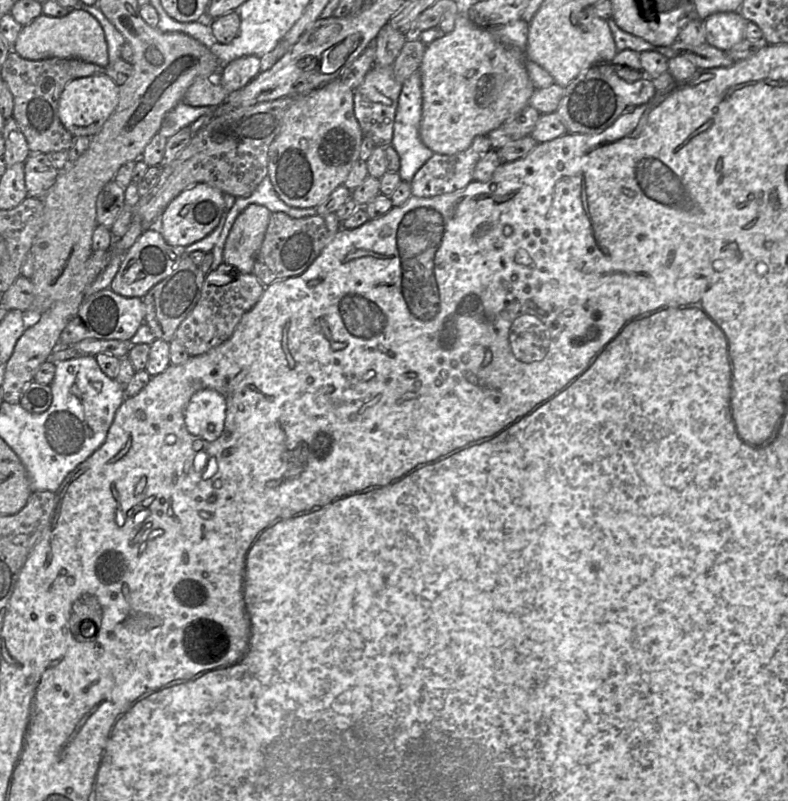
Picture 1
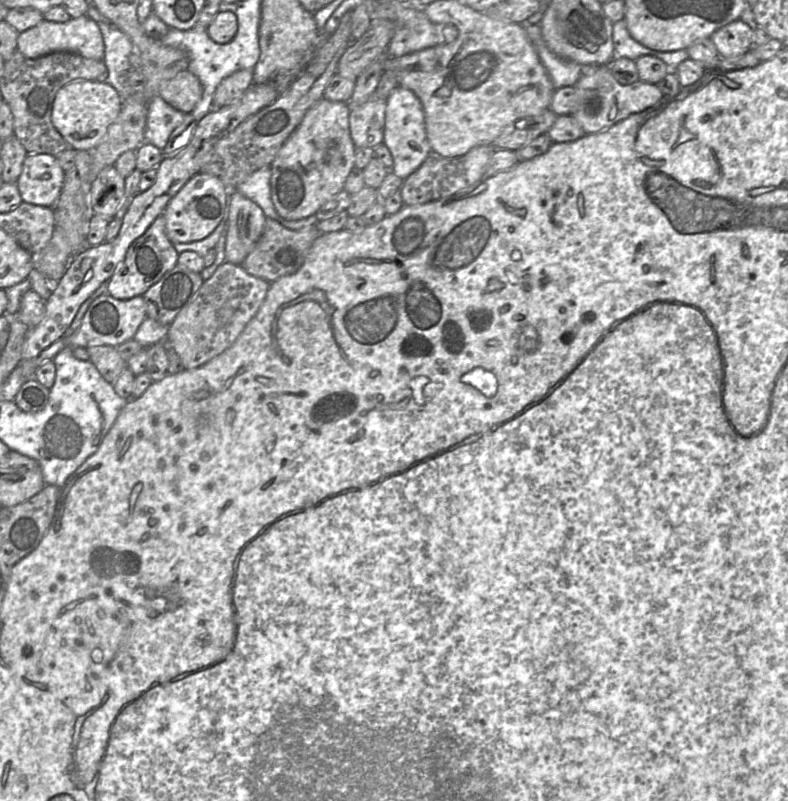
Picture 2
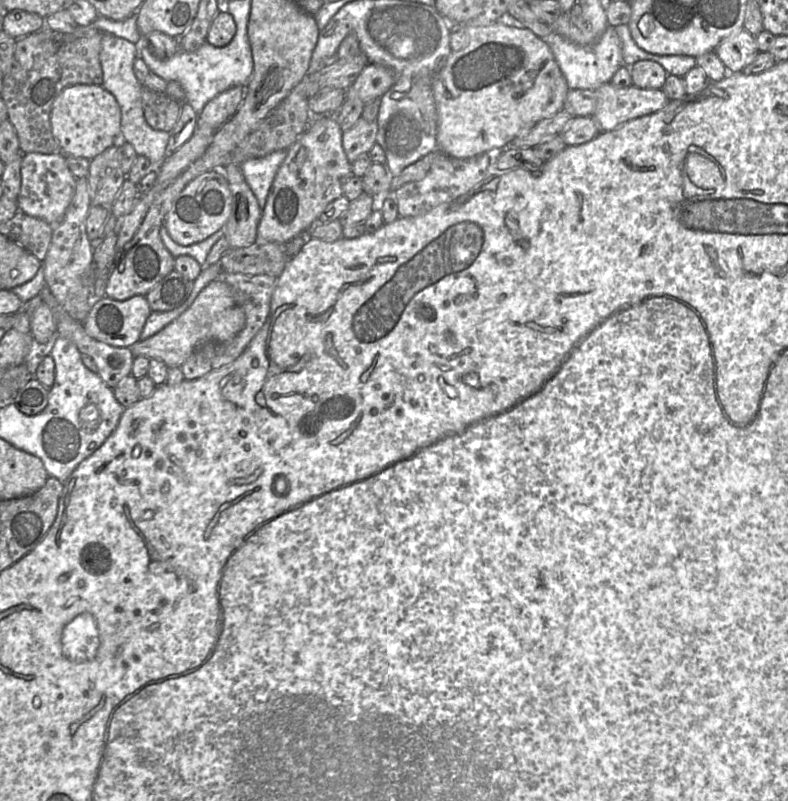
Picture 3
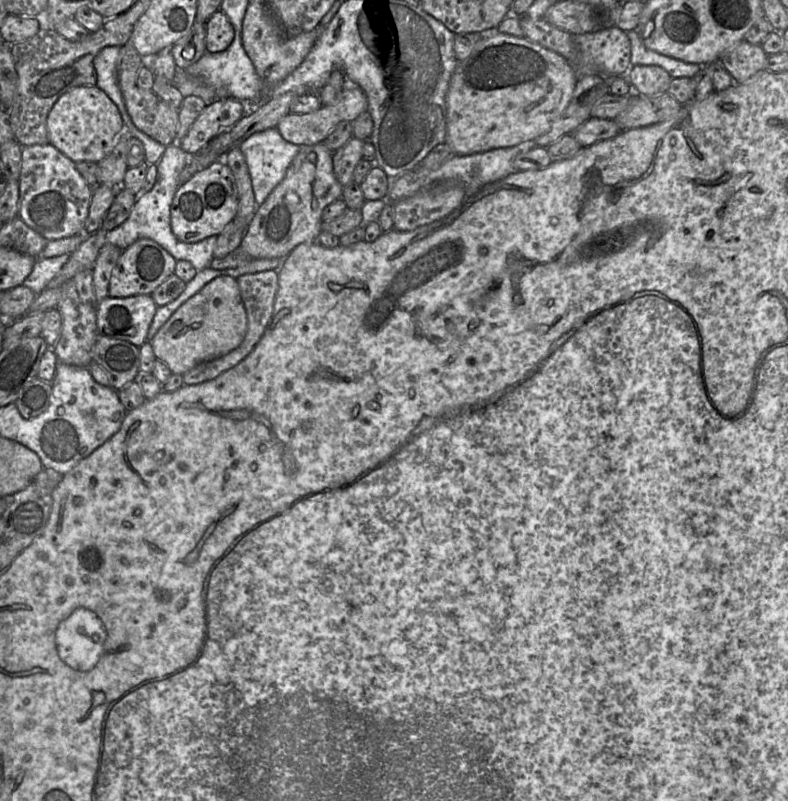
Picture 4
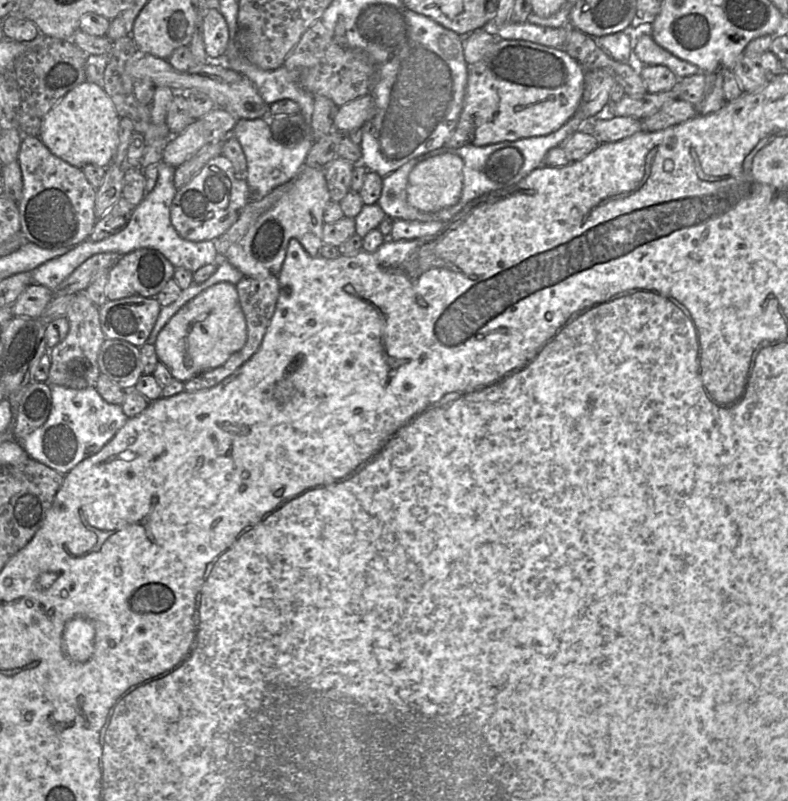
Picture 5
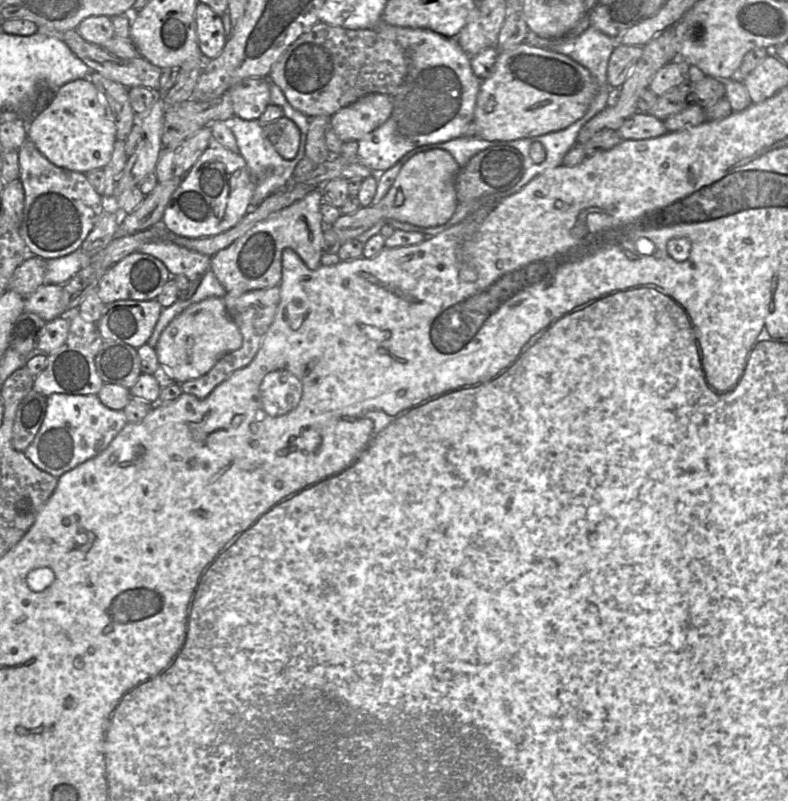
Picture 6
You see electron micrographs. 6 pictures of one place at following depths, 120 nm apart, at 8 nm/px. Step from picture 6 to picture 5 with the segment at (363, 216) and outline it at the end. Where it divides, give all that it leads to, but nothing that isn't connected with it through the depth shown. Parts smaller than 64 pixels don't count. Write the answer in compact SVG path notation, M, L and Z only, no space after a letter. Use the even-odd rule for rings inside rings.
M443 153L422 160L410 173L406 201L421 212L437 212L458 203L463 188L463 160L456 154Z

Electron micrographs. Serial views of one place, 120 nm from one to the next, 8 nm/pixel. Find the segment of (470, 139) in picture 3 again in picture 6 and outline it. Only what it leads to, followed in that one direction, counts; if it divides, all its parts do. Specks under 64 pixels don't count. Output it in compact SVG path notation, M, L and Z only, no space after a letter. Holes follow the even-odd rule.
M521 43L499 51L493 74L481 81L474 120L480 138L512 141L564 130L587 112L597 84L589 70L567 55Z

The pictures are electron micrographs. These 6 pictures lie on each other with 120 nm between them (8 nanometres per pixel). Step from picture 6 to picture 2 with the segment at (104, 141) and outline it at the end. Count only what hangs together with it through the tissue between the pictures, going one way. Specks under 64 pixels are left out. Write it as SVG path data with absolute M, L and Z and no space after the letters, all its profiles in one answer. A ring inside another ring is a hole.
M76 79L58 90L52 123L71 148L92 151L104 139L109 126L120 113L122 101L117 90L107 82Z

